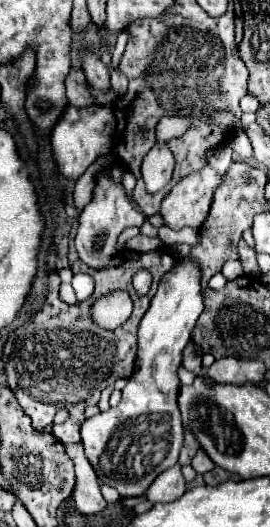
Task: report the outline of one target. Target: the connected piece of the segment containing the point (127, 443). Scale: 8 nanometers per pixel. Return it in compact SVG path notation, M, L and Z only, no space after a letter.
M134 237L126 243L126 249L138 251L138 249L168 249L176 261L176 265L164 273L164 277L158 283L158 291L152 297L150 309L142 317L140 329L138 329L138 359L136 359L136 369L128 385L122 389L122 399L118 407L110 407L104 413L98 413L94 417L88 417L82 427L80 427L80 437L84 445L84 453L94 467L98 479L110 487L114 487L122 497L138 497L144 495L146 489L150 487L150 481L154 481L162 471L174 467L178 463L178 453L184 443L184 429L180 421L180 411L178 411L178 367L182 363L182 349L190 341L190 333L204 309L202 303L202 289L200 289L200 265L188 257L178 253L174 247L166 245L158 237Z

